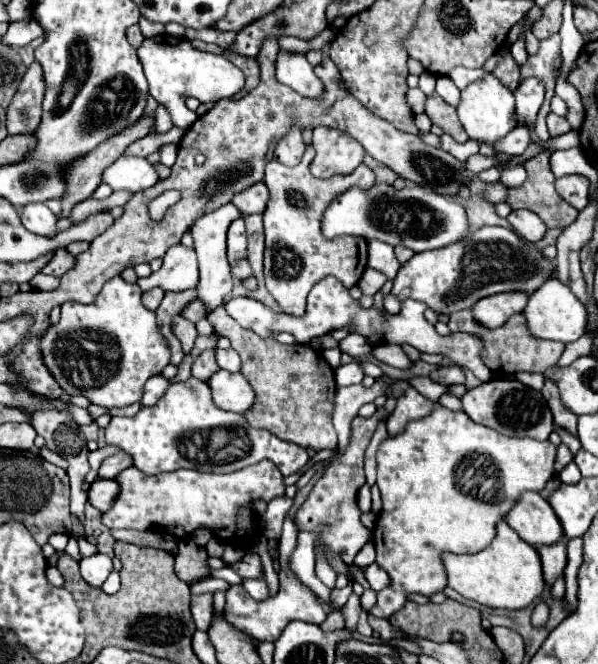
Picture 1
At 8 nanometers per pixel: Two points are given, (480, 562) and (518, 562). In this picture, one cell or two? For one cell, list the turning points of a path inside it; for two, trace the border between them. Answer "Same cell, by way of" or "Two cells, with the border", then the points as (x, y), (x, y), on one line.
Same cell, by way of (499, 565)

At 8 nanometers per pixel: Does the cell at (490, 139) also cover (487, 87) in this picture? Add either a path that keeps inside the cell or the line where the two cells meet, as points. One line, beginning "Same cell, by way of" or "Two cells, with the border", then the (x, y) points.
Same cell, by way of (488, 113)

